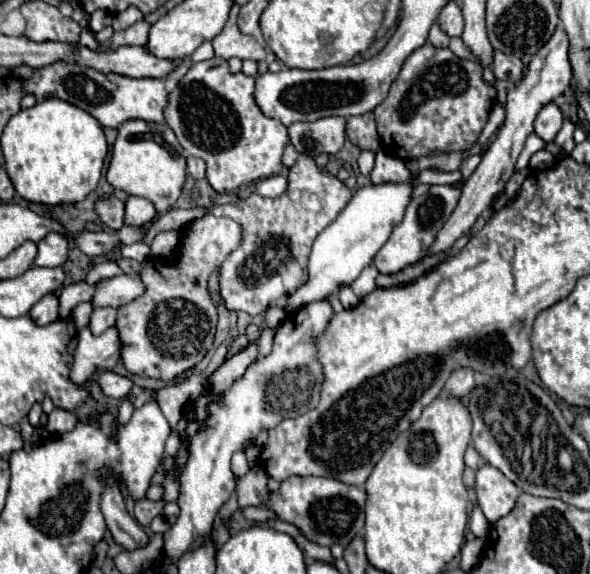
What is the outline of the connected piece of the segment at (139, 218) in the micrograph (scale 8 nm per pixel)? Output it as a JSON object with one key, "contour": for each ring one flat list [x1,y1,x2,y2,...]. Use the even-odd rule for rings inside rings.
{"contour":[[129,197,125,203,125,223,141,227,157,217,157,209,145,197]]}

